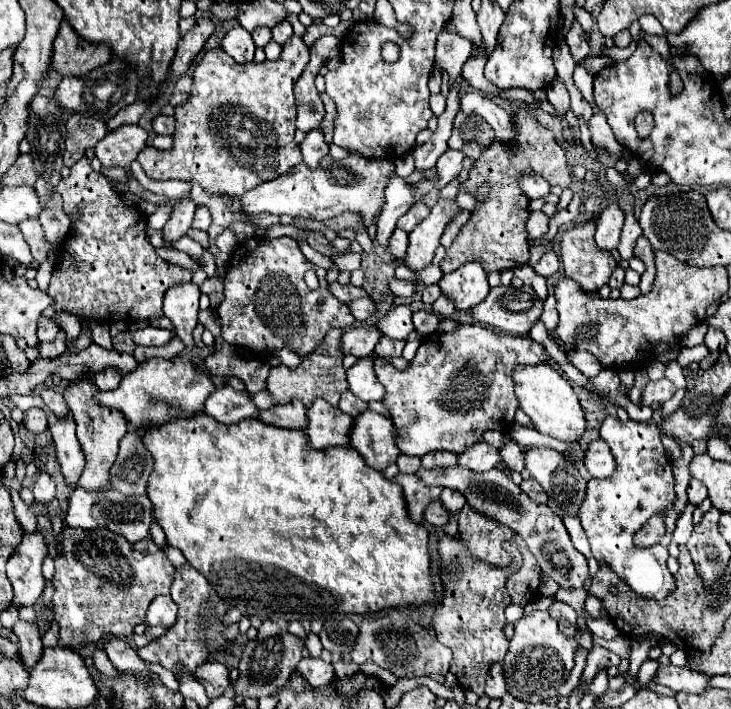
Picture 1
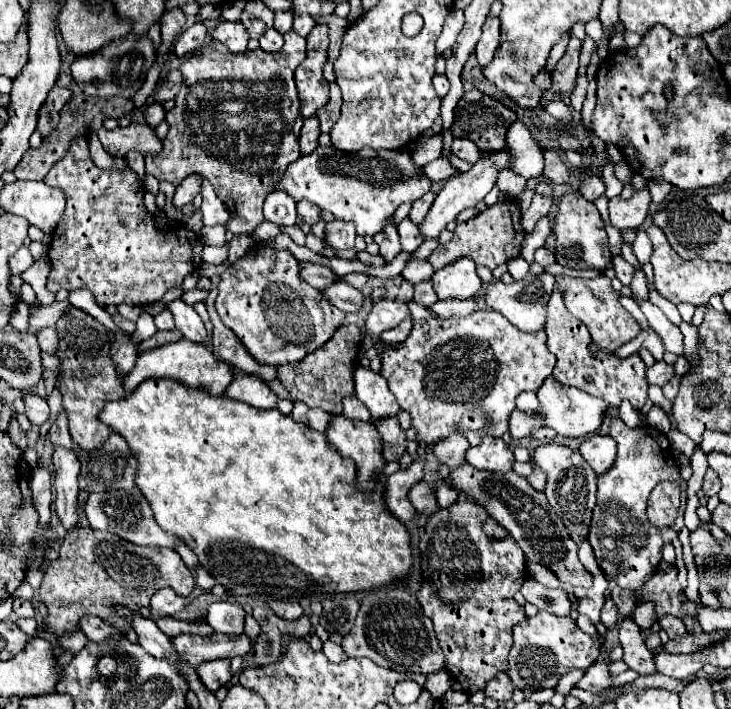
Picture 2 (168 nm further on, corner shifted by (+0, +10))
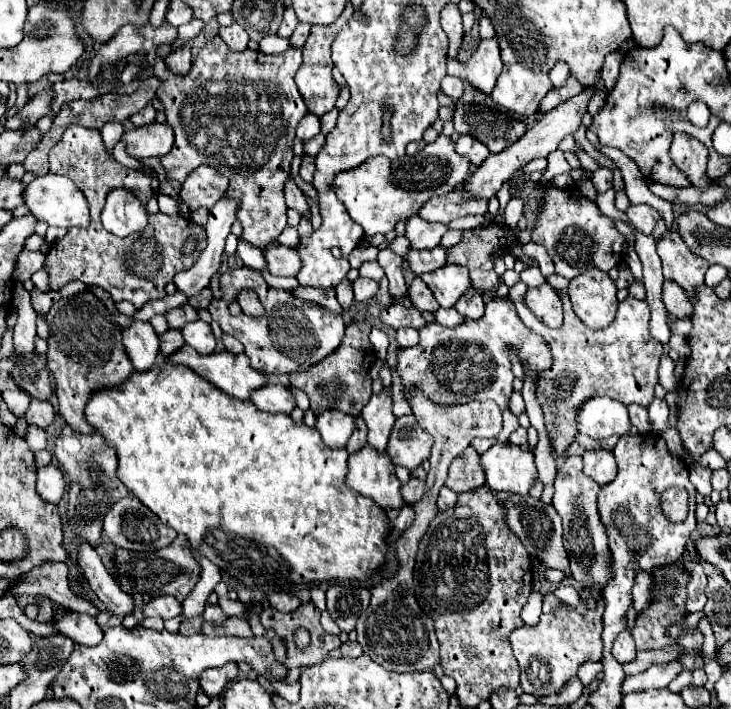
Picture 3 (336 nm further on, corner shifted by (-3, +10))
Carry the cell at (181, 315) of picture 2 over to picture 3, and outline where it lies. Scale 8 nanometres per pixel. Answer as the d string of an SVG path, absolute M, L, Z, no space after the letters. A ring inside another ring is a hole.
M191 321L187 325L183 325L181 329L183 333L183 339L185 343L189 343L195 351L207 355L207 353L213 353L215 349L215 337L211 333L211 327L209 323L203 323L203 321Z

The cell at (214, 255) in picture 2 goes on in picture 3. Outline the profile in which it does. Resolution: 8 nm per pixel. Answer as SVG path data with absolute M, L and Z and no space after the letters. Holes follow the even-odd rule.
M217 35L199 51L187 75L175 75L171 69L167 69L163 57L155 61L155 77L163 79L163 87L157 91L157 95L165 107L167 123L175 131L173 149L159 159L167 179L183 183L185 177L201 163L207 163L219 173L223 173L229 179L229 187L223 199L235 199L239 205L237 221L241 221L243 225L243 233L239 239L255 247L265 247L267 243L275 241L287 225L283 187L291 171L295 129L301 117L307 113L305 101L293 81L295 71L301 67L301 57L303 51L295 47L289 47L281 55L259 53L257 57L257 51L251 49L237 53L227 49L225 41Z

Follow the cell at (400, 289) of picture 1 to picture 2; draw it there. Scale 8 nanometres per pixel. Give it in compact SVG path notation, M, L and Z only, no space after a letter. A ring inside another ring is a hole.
M416 257L408 259L406 267L402 271L402 277L406 281L410 281L412 285L416 285L416 283L420 283L424 279L430 279L432 275L434 275L434 267L428 263L428 259L416 259Z

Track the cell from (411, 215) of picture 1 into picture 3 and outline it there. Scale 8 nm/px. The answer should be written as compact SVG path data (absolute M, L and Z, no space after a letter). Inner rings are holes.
M451 191L447 195L439 195L423 203L423 209L419 209L419 217L431 223L449 223L465 215L485 215L485 211L487 201L483 199L465 201L461 191Z

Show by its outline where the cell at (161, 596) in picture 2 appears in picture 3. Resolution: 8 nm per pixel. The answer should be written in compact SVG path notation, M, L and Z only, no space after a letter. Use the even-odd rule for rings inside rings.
M153 597L145 607L143 607L147 617L161 617L161 619L171 619L181 613L181 603L175 601L175 597Z

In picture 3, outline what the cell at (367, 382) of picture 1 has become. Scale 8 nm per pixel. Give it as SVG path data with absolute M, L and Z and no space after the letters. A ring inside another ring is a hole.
M381 389L381 393L371 395L369 403L361 411L367 427L369 427L369 437L367 443L379 451L387 447L389 433L397 421L393 415L393 401L391 401L391 391Z

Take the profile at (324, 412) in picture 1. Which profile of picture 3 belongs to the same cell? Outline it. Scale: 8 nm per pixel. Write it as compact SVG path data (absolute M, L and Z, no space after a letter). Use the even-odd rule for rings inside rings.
M363 445L359 453L349 455L349 473L347 485L373 499L381 509L399 509L403 505L403 497L399 493L399 479L395 477L395 465L391 457L383 451L371 449L371 445Z

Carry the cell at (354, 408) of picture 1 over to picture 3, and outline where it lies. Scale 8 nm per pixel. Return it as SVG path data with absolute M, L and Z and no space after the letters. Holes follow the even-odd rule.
M359 415L359 417L355 417L355 431L347 443L347 451L353 453L353 451L361 449L365 445L365 441L367 441L367 425L365 425L363 417Z

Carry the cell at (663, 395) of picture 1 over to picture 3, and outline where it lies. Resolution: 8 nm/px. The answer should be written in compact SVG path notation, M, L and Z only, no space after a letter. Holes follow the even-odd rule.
M515 285L511 287L509 297L513 299L521 321L535 333L543 335L553 353L551 369L539 373L537 399L545 413L545 425L555 455L561 455L565 447L573 443L573 437L577 433L575 413L579 405L589 397L607 395L615 401L621 401L623 405L637 403L643 407L647 407L653 401L653 389L657 385L657 367L659 367L659 357L663 353L663 347L661 343L649 337L647 327L649 327L651 309L647 301L627 297L625 301L619 303L617 317L605 331L591 331L577 319L565 291L561 291L565 319L559 329L545 327L535 319L535 315L529 309L525 309L521 301L515 301Z

